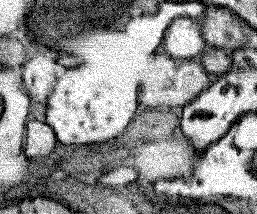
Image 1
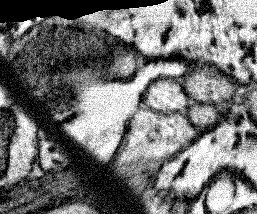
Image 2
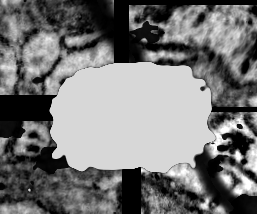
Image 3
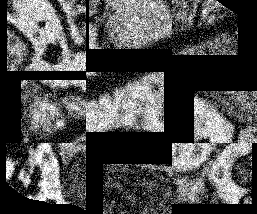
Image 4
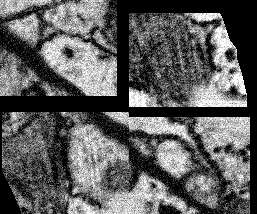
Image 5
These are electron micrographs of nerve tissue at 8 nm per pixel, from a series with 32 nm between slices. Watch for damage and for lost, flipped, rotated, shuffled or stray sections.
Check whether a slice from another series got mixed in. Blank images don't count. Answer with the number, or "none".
none

